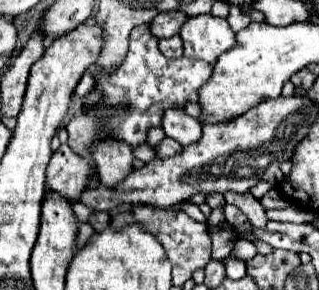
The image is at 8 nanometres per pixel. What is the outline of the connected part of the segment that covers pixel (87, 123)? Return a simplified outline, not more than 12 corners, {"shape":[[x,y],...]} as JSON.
{"shape":[[148,24],[122,66],[94,70],[104,100],[66,126],[68,146],[138,146],[168,108],[198,102],[202,60],[166,58]]}

